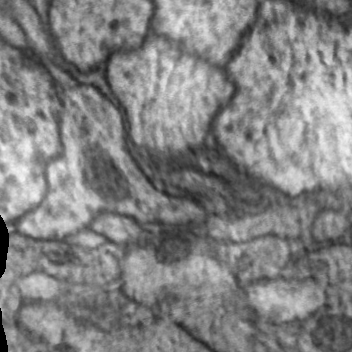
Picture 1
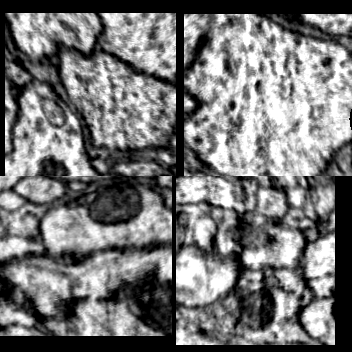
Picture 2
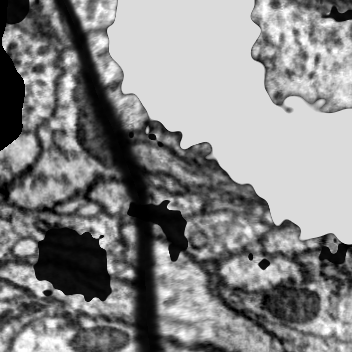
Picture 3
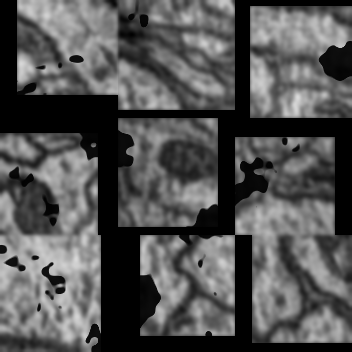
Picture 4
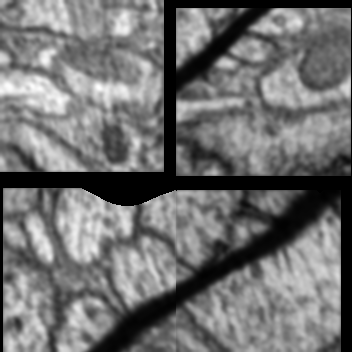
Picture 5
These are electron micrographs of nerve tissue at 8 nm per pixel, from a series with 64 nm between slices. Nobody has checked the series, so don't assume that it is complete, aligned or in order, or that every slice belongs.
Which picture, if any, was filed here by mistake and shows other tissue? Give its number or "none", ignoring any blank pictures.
none

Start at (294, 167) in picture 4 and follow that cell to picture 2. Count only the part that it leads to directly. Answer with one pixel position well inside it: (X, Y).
(272, 203)

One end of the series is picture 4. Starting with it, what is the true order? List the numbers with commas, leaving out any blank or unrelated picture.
4, 3, 1, 2, 5

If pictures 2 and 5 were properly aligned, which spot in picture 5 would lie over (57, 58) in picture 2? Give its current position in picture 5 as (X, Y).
(106, 263)

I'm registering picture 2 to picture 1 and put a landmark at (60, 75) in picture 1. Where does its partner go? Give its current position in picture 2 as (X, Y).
(11, 66)

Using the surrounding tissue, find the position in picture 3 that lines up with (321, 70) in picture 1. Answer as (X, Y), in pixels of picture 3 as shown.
(294, 51)

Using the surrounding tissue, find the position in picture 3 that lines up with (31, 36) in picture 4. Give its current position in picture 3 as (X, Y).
(239, 300)

